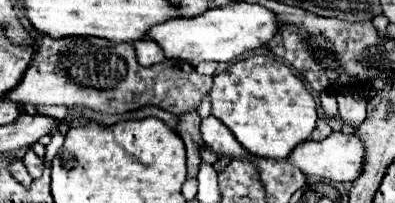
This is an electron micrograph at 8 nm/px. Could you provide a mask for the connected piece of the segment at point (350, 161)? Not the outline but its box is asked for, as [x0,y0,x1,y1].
[288,133,364,183]

